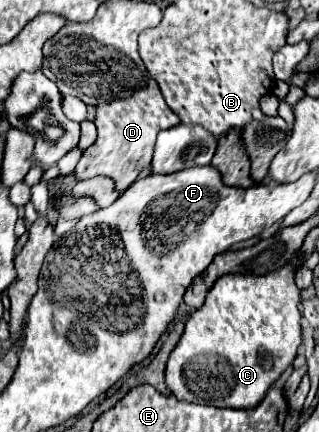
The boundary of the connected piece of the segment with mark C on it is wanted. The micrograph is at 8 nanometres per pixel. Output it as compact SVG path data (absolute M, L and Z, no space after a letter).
M284 266L264 276L252 274L226 274L220 276L210 288L206 302L196 308L186 330L168 358L168 388L178 400L196 404L214 404L228 408L254 408L266 396L268 388L292 364L302 344L300 328L300 290L294 284L294 270Z

